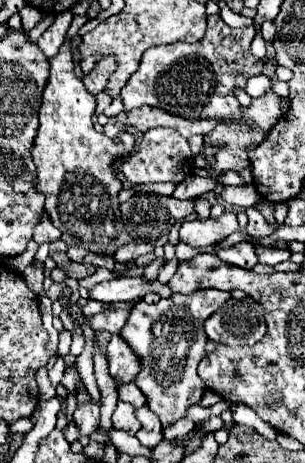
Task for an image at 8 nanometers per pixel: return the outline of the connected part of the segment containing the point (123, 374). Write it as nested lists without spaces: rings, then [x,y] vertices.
[[[111,336],[107,346],[107,362],[109,362],[109,374],[119,384],[129,384],[135,380],[135,374],[139,372],[139,362],[135,362],[135,356],[127,348],[127,342],[123,342],[119,336]]]

